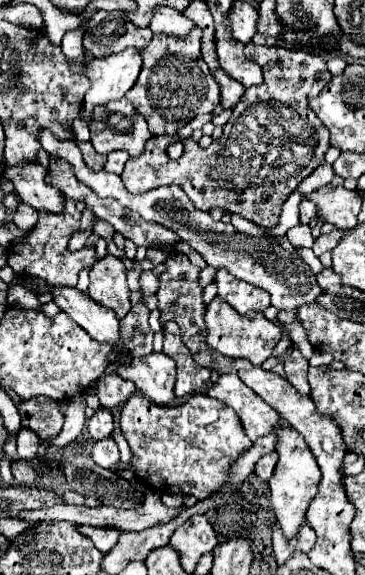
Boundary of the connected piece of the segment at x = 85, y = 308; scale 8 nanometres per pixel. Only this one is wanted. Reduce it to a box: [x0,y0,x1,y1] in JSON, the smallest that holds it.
[52,287,132,367]

